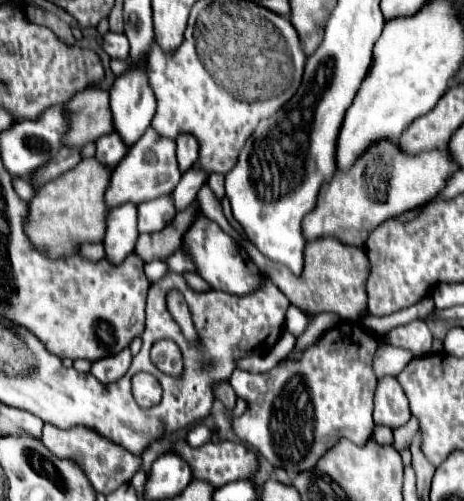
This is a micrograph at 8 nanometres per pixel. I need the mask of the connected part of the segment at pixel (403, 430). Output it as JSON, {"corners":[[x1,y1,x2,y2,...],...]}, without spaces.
{"corners":[[411,417,404,426,393,431,394,448,401,452,404,448,410,448,412,440,419,429,419,422,416,417]]}

